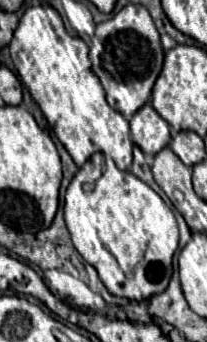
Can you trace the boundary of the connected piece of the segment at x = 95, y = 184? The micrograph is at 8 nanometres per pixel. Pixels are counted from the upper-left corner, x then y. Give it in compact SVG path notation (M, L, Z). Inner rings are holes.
M101 152L93 154L73 176L65 194L65 222L75 250L97 270L101 282L111 294L141 302L161 294L169 286L173 274L173 256L179 248L179 228L175 214L153 188L149 188L131 172L121 172L109 156L103 156Z

